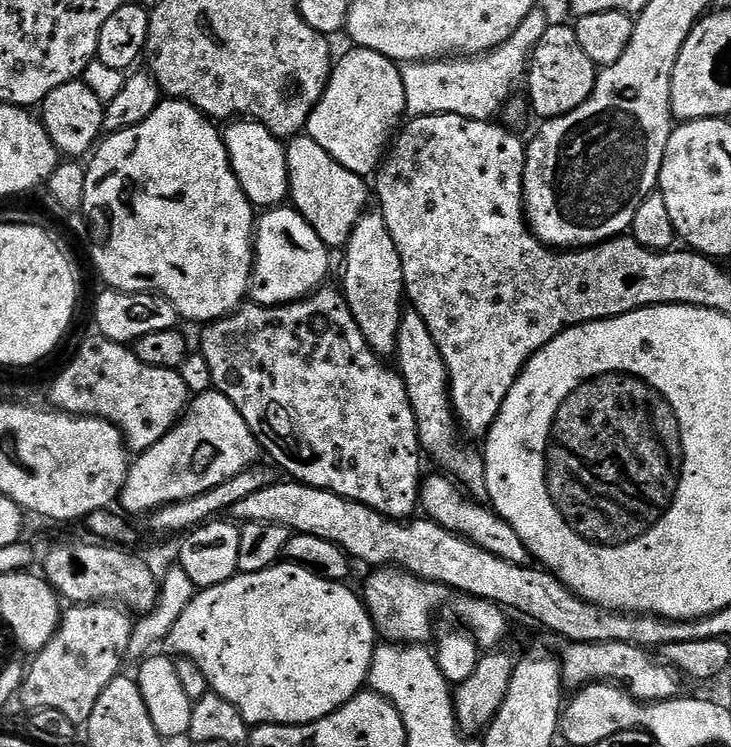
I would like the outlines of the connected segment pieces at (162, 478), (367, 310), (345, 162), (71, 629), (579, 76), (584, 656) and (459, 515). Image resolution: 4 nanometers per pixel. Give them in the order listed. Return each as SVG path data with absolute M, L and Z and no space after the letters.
M213 390L199 393L189 403L180 423L171 432L167 432L157 444L139 453L131 461L124 489L120 491L119 507L128 514L133 514L132 512L151 514L165 504L177 504L188 500L234 478L234 474L253 467L259 461L256 460L259 456L262 456L261 446L256 441L250 426L246 426L240 411L220 392Z
M378 210L365 212L364 217L354 228L344 256L344 284L342 291L350 306L350 314L354 314L354 322L358 322L358 330L362 330L362 338L381 358L388 358L395 353L398 342L398 326L406 311L406 293L404 275L402 274L402 258L398 258L398 246L394 246L394 238L390 238L390 230L386 230L386 218Z
M392 62L376 63L380 64L337 63L324 97L310 114L306 129L306 135L314 138L334 162L365 178L379 169L386 149L393 143L406 116L401 69Z
M77 604L69 607L61 615L60 628L54 638L41 652L35 653L32 665L27 665L24 683L18 693L25 709L32 712L42 710L59 710L78 726L87 725L90 714L94 714L94 706L98 698L102 698L102 690L110 686L110 682L121 675L123 664L126 664L130 636L132 634L133 617L125 609L111 604Z
M553 23L542 34L542 38L532 50L530 63L526 69L528 80L528 100L532 108L547 122L570 114L592 97L596 85L598 69L596 64L586 58L585 51L578 46L578 34L575 27Z
M626 642L565 643L563 647L564 649L558 652L558 659L560 678L564 681L565 689L579 690L588 687L589 684L615 682L627 689L635 700L641 702L675 700L683 693L680 691L683 690L685 681L681 673L663 662L657 662L651 651L641 648L638 644Z
M447 475L432 476L423 481L420 485L420 508L423 515L433 520L438 526L474 542L474 546L482 546L482 550L490 550L498 558L515 564L533 563L533 558L528 552L528 547L514 534L514 526L506 522L493 512L491 507L469 498Z

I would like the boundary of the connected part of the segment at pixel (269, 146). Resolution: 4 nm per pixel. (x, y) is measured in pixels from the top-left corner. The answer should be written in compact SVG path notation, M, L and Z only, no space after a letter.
M240 118L229 123L222 135L228 147L232 169L248 201L260 210L281 207L289 199L285 145L274 134L270 134L266 126L251 118Z

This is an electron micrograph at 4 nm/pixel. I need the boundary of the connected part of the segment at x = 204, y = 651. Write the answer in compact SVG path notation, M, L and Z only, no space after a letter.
M277 562L271 568L261 572L240 572L218 586L197 591L190 606L186 606L186 610L182 610L182 618L178 618L178 622L174 622L174 630L170 630L166 644L167 647L173 648L171 651L177 657L198 662L202 674L206 674L209 689L217 692L222 698L226 698L226 702L238 706L238 714L242 714L242 718L248 725L313 724L316 720L321 720L330 713L337 712L347 700L355 698L356 693L365 687L372 653L378 644L376 627L372 624L368 609L364 607L363 599L357 593L355 596L347 586L347 583L338 580L328 580L310 567L291 562Z

